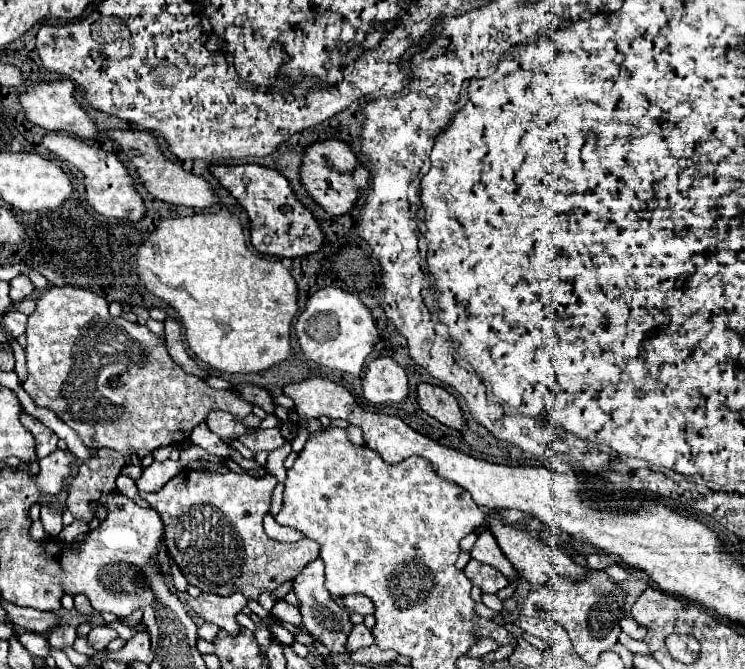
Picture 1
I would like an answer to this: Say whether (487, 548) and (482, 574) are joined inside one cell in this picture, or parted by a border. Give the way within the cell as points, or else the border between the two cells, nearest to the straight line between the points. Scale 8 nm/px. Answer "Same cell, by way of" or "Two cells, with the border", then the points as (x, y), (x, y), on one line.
Two cells, with the border (472, 558), (500, 569), (505, 574), (505, 577), (508, 577), (510, 580)

